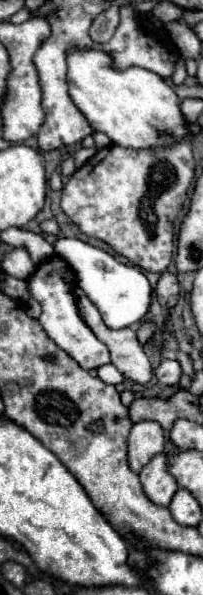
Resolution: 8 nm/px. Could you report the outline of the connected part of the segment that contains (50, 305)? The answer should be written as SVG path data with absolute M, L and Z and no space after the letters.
M49 258L45 262L41 262L37 266L37 272L33 274L33 278L27 280L29 284L29 292L31 296L41 304L41 316L39 322L43 326L43 330L49 334L49 338L63 348L71 358L75 358L79 362L81 368L91 370L91 368L99 368L103 364L109 364L109 350L107 346L89 330L89 326L83 322L83 318L79 316L77 310L77 300L73 298L73 282L75 276L69 270L69 266L65 264L63 258Z

